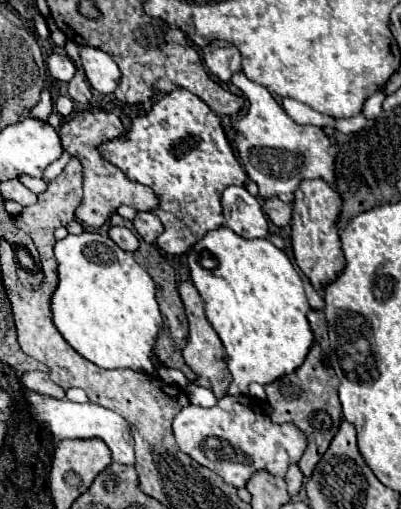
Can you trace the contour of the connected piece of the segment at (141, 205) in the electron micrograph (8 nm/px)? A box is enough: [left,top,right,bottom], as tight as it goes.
[59,111,159,229]

